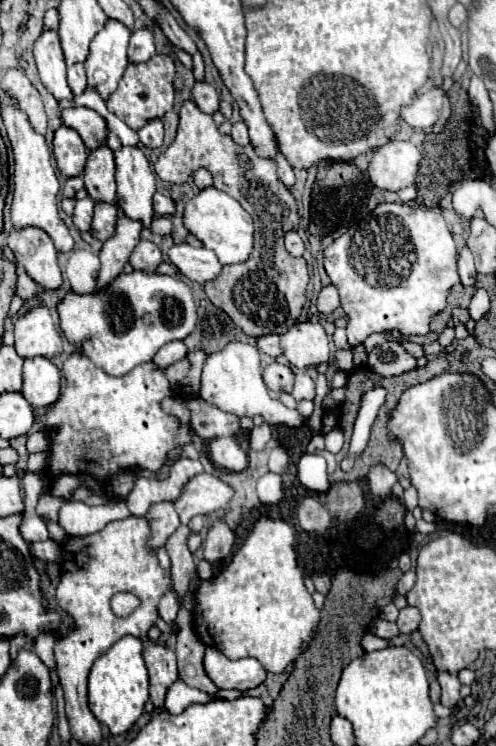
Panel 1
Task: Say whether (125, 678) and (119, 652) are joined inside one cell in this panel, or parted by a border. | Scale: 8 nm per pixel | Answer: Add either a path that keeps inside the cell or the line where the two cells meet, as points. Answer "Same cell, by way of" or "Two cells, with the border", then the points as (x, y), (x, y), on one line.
Same cell, by way of (122, 665)

